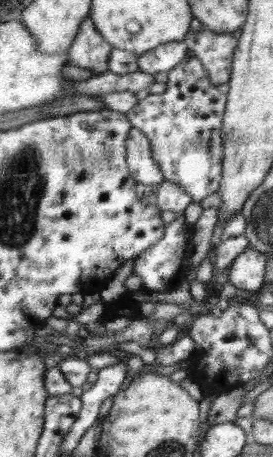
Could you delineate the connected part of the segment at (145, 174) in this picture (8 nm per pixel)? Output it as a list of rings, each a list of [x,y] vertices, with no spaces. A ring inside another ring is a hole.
[[[131,127],[128,140],[129,172],[140,184],[157,187],[165,178],[151,156],[152,150],[148,137],[141,130]]]

